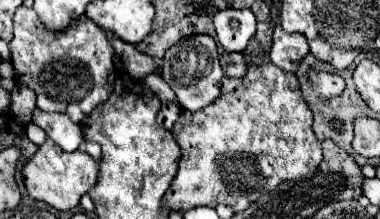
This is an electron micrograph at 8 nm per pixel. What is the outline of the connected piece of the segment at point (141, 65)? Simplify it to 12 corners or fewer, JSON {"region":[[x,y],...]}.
{"region":[[109,34],[115,52],[131,78],[159,72],[155,58]]}

